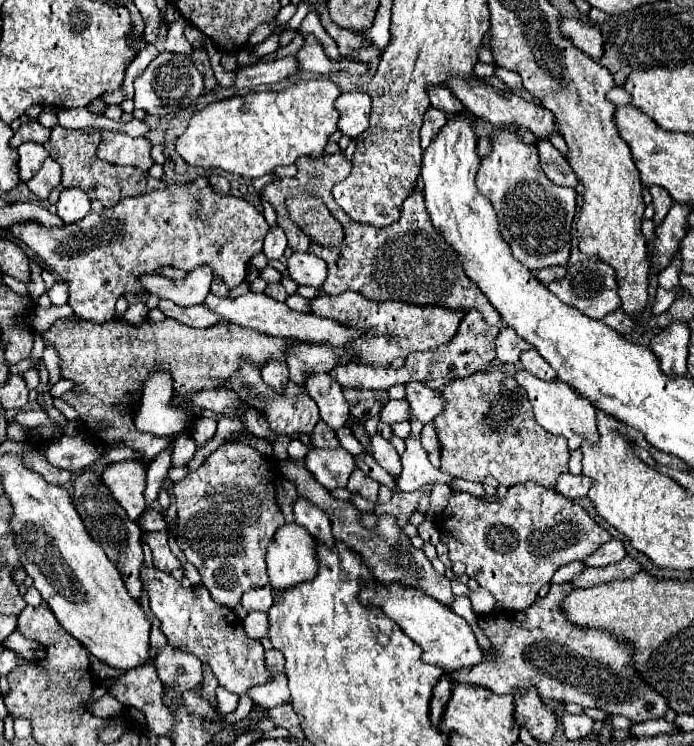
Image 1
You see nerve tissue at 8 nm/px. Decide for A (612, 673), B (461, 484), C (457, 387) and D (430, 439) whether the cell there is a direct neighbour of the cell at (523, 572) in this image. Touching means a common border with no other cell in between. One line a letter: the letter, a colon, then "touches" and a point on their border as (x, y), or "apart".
A: touches (521, 609)
B: touches (468, 493)
C: touches (532, 481)
D: apart

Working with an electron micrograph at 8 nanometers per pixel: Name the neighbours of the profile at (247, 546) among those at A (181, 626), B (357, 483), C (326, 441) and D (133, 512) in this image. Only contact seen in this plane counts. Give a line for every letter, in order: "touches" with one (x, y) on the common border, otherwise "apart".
A: touches (214, 600)
B: apart
C: apart
D: apart

